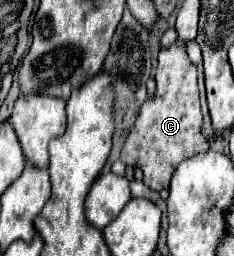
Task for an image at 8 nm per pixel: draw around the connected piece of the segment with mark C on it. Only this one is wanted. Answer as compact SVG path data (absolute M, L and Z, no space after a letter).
M180 44L162 48L156 68L156 92L142 104L138 120L134 122L134 128L130 130L122 148L122 162L126 166L138 164L144 172L144 182L158 192L170 186L172 174L182 160L210 148L208 140L200 132L202 116L196 74L196 66L190 62L186 50Z

